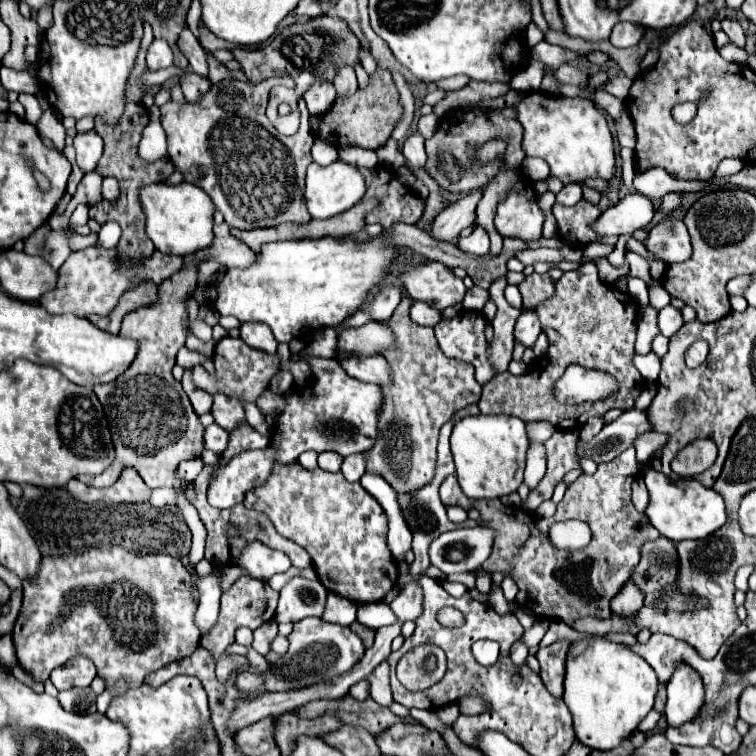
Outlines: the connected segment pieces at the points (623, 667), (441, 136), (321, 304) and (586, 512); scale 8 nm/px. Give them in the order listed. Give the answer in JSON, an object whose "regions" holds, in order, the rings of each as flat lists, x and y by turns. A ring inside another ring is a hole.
{"regions":[[[592,634,570,644,570,652,566,656,564,702,572,712,574,732,582,744,596,750,616,748,652,710,656,690,656,672,626,644]],[[496,108,496,110,452,110,446,116,440,118,440,126,436,134,426,140,426,172,440,184,446,192,472,192,480,190,492,180,498,172,498,164,490,164,488,168,478,168,472,160,472,150,482,146,490,138,502,138,508,142,504,164,510,168,518,168,524,160,524,152,520,148,522,144,522,124,516,120,514,108]],[[304,238,304,240,286,240,286,242,270,242,262,246,254,264,244,270,230,270,218,286,208,288,208,302,222,316,234,316,242,324,244,322,264,322,272,328,272,334,278,342,290,342,292,338,302,338,312,330,320,330,322,326,334,328,348,314,360,310,366,300,368,290,378,284,388,270,390,262,398,256,396,246,386,246,380,238,374,238,366,244,356,244,348,238]],[[630,446,626,452,622,452,620,456,616,456,612,462,604,462,598,464,598,472,594,476,586,476,582,474,576,482,570,484,570,490,566,490,566,502,572,502,570,506,574,506,572,510,576,510,576,516,582,516,582,522,588,522,590,530,592,530,592,542,584,548,578,550,576,554,562,554,560,550,552,548,552,544,548,542,548,528,552,522,556,522,558,518,538,518,534,512,524,512,520,508,512,508,512,506,504,506,498,498,494,500,470,500,458,486,456,476,448,476,442,486,440,486,440,498,446,504,458,504,466,510,470,508,478,508,480,510,480,524,488,526,492,530,496,530,496,538,494,538,494,550,490,554,490,558,486,560,486,564,482,566,486,572,504,572,506,576,510,576,516,586,518,586,518,596,516,596,516,604,520,608,528,608,534,616,542,616,542,618,556,618,562,620,566,624,572,624,576,618,582,616,598,616,598,618,608,618,612,614,610,610,610,600,618,594,618,590,626,584,626,580,632,576,634,568,638,566,640,560,640,548,642,542,646,540,656,540,660,534,656,532,656,528,646,520,646,516,638,514,630,502,630,486,632,482,638,478,640,474,640,462,636,460,636,452]]]}

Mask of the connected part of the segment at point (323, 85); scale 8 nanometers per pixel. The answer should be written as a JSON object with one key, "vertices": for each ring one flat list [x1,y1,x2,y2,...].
{"vertices":[[316,80,306,92,304,92,304,100,308,104,308,110,312,116,320,116,324,114,332,102,336,100,336,90,334,84,328,80]]}

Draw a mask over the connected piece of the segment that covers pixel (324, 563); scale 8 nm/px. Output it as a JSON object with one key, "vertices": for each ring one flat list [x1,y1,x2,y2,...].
{"vertices":[[300,464,278,466,260,488,246,494,244,506,264,512,282,536,306,548,320,582,330,592,358,604,378,602,398,580,398,568,386,546,388,520,382,506,342,474,304,470]]}

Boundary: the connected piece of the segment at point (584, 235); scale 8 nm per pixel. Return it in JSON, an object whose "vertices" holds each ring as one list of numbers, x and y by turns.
{"vertices":[[582,198,578,204,574,204,570,208,566,208,562,204,554,204,552,212,556,216,558,238,562,242,586,246,590,242,600,240,600,236,596,236,596,232,592,230,594,220,598,220,598,216,602,214,596,204]]}

